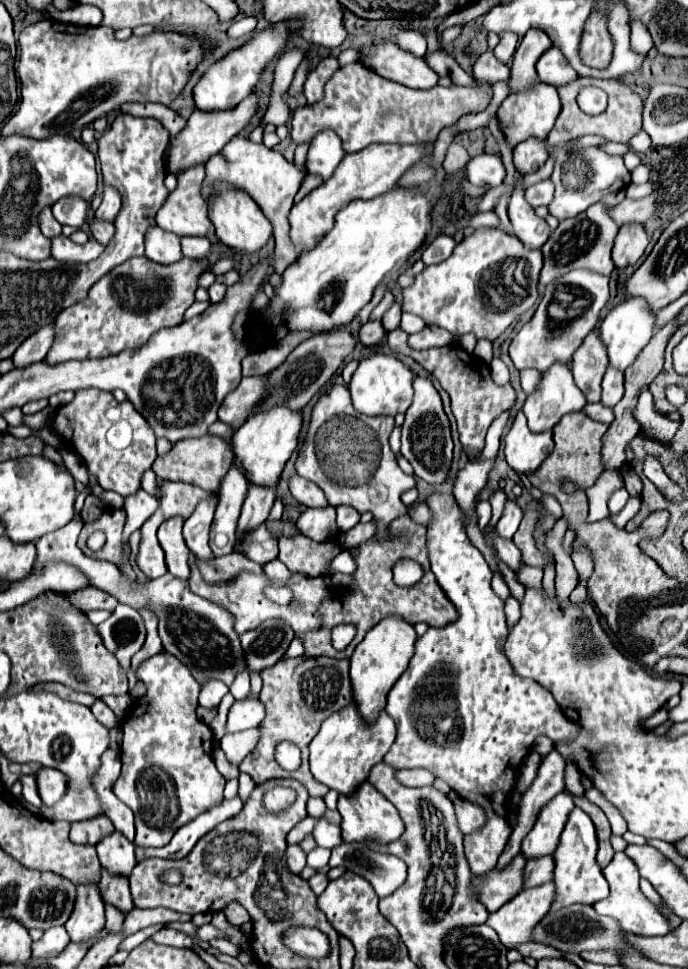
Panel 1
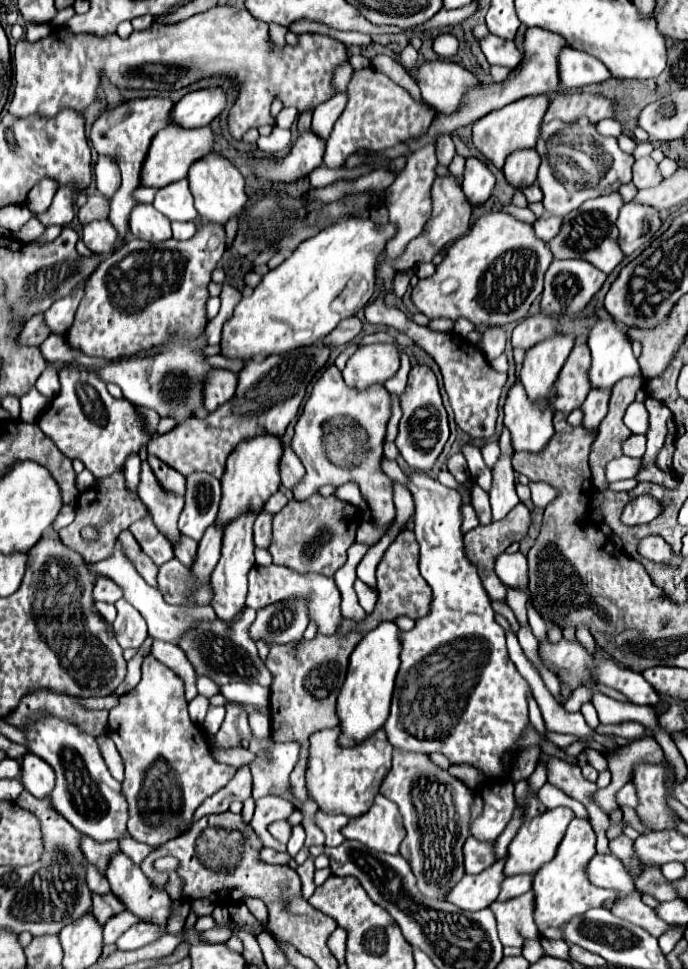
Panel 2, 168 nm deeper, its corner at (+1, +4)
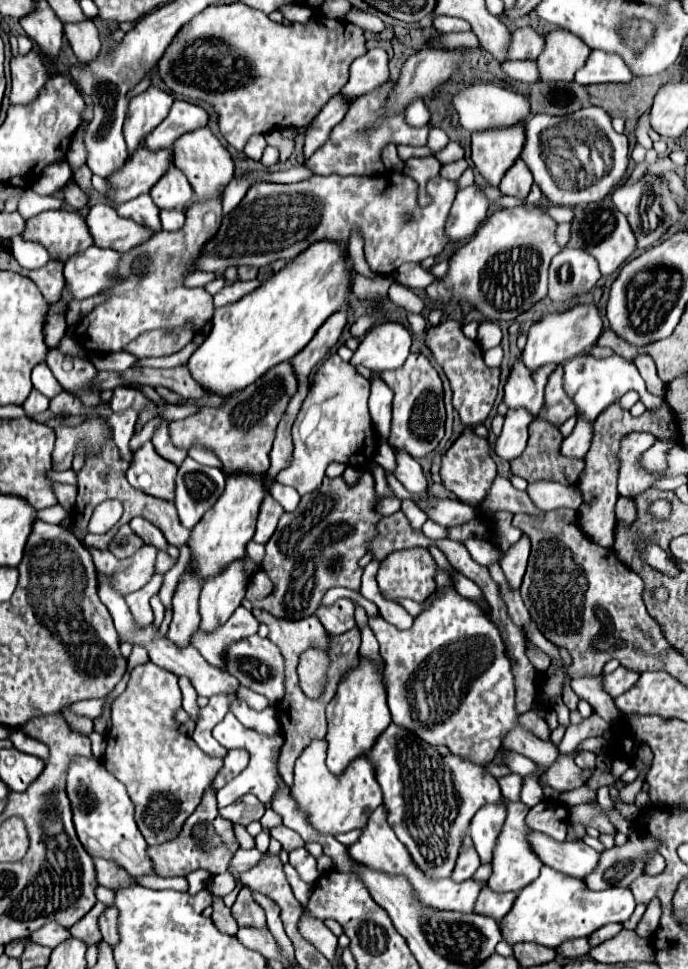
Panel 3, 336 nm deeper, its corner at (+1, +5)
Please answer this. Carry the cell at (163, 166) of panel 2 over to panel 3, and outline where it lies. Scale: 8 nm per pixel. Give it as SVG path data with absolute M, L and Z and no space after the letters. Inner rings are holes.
M138 148L134 154L128 156L122 170L118 174L112 174L108 184L110 190L106 192L106 200L112 200L116 206L146 194L160 176L168 170L172 164L170 150L158 150L150 152L148 148Z

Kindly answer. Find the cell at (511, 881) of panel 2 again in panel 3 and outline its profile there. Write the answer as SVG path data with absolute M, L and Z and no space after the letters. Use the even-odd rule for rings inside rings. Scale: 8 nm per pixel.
M484 886L482 894L478 894L478 902L474 904L474 912L476 914L486 914L494 920L500 920L502 916L506 916L510 912L514 900L516 900L516 892L496 894L488 886Z

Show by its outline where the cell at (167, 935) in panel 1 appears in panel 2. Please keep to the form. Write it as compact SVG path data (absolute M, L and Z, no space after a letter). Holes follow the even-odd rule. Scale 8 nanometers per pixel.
M136 923L116 941L116 945L120 951L132 951L132 949L140 949L144 945L150 945L160 937L162 937L160 927L152 927L148 923Z

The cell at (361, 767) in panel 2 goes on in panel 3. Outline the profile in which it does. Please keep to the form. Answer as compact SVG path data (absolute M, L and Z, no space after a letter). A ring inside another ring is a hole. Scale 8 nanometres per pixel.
M314 740L296 760L294 784L290 786L290 792L298 808L306 812L310 826L314 826L320 834L330 836L366 826L366 814L382 804L382 792L374 778L374 766L368 758L362 756L354 760L342 776L334 776L326 768L326 740Z

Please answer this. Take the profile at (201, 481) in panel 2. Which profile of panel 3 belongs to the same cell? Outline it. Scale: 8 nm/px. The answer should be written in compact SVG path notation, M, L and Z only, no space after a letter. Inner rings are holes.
M190 456L178 466L174 480L174 506L180 522L186 528L194 528L200 518L210 510L224 492L226 476L218 468L198 464Z

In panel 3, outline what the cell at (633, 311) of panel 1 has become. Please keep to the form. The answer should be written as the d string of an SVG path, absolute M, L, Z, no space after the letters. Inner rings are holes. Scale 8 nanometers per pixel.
M584 354L584 356L576 356L568 362L564 362L564 390L566 390L568 398L574 402L578 416L582 416L586 422L594 422L602 410L606 410L616 400L620 400L620 396L624 396L628 390L638 392L640 401L647 410L656 412L660 408L660 404L664 402L662 398L648 394L638 368L632 362L628 362L616 354L612 358L604 358L604 360L596 360L594 356Z

